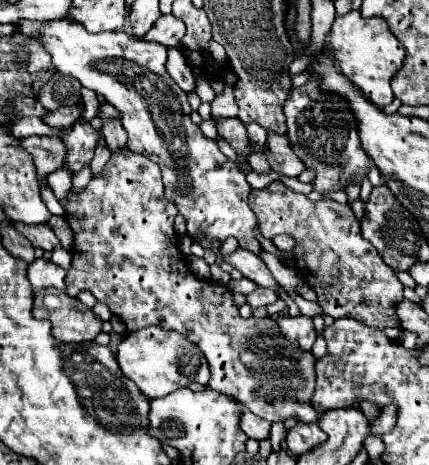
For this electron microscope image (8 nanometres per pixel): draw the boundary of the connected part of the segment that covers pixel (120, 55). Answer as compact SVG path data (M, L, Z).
M66 19L48 23L20 21L18 31L42 39L60 73L72 75L84 87L104 95L104 99L122 113L128 149L160 165L168 199L182 211L188 233L200 237L204 249L212 249L212 239L216 237L226 239L234 235L240 247L260 255L262 247L254 237L258 219L248 205L252 187L240 167L218 149L216 141L204 137L200 127L190 121L192 109L188 105L188 95L180 91L164 67L168 47L144 39L138 41L120 31L92 35L78 23L68 23Z

